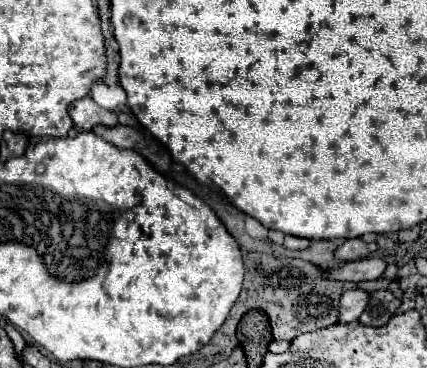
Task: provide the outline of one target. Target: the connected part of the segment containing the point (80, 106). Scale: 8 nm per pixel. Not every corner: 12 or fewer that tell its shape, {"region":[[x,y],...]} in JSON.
{"region":[[85,96],[69,106],[81,130],[95,124],[115,126],[117,114],[97,106]]}

